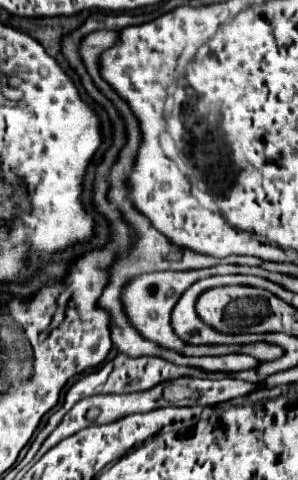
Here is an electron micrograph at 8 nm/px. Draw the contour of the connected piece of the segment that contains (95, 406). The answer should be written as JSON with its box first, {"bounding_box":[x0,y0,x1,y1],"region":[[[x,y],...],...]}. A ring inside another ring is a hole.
{"bounding_box":[34,382,168,462],"region":[[[162,382],[162,384],[156,384],[154,388],[150,390],[144,390],[144,392],[134,392],[134,394],[100,394],[100,396],[88,396],[80,402],[76,402],[72,406],[72,410],[62,418],[62,422],[56,426],[56,430],[44,440],[42,448],[38,450],[34,462],[46,454],[52,446],[56,446],[58,442],[62,442],[64,438],[80,432],[82,428],[86,426],[92,426],[92,424],[108,424],[108,422],[114,422],[114,420],[120,420],[124,416],[130,416],[130,414],[136,414],[136,412],[150,412],[150,410],[156,410],[160,406],[168,406],[166,400],[162,400],[162,390],[168,386],[168,382]]]}

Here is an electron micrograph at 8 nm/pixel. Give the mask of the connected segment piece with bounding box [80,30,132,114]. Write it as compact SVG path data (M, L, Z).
M98 30L98 32L92 32L92 34L88 34L84 40L82 40L82 46L80 46L80 56L82 56L82 60L84 60L84 64L86 64L86 68L88 68L88 74L92 76L92 80L94 80L94 84L102 90L102 94L106 94L116 106L118 106L118 110L122 110L122 112L132 112L130 110L130 106L128 106L128 102L124 102L118 94L116 94L116 90L112 90L106 82L104 82L104 78L102 78L102 74L100 74L100 54L104 52L104 48L108 50L108 48L112 48L114 44L118 42L118 32L114 32L114 30Z

